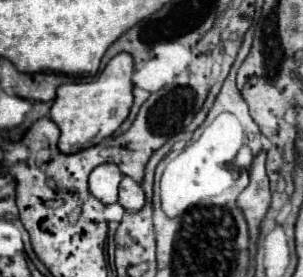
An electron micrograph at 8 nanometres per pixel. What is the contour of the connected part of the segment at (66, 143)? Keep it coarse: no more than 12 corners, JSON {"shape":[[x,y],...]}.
{"shape":[[118,53],[50,109],[58,149],[78,153],[128,117],[134,59]]}

